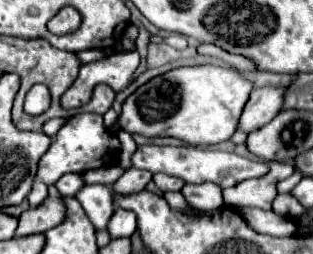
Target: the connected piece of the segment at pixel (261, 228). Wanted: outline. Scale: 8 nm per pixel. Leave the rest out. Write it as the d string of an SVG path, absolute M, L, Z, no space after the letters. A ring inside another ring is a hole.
M238 209L238 211L246 217L248 225L258 233L268 233L272 237L288 237L296 233L296 223L292 219L284 219L276 213L260 209Z

